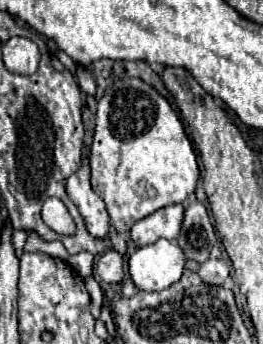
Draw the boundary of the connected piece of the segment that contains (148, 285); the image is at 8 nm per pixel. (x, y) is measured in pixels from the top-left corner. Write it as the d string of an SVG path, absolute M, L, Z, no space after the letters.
M157 240L129 256L129 276L143 292L161 292L181 278L185 256L175 240Z

